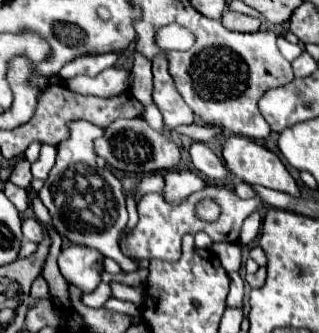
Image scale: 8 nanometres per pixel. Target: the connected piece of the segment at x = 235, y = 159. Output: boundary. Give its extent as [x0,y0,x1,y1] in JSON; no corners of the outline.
[223,135,301,197]

